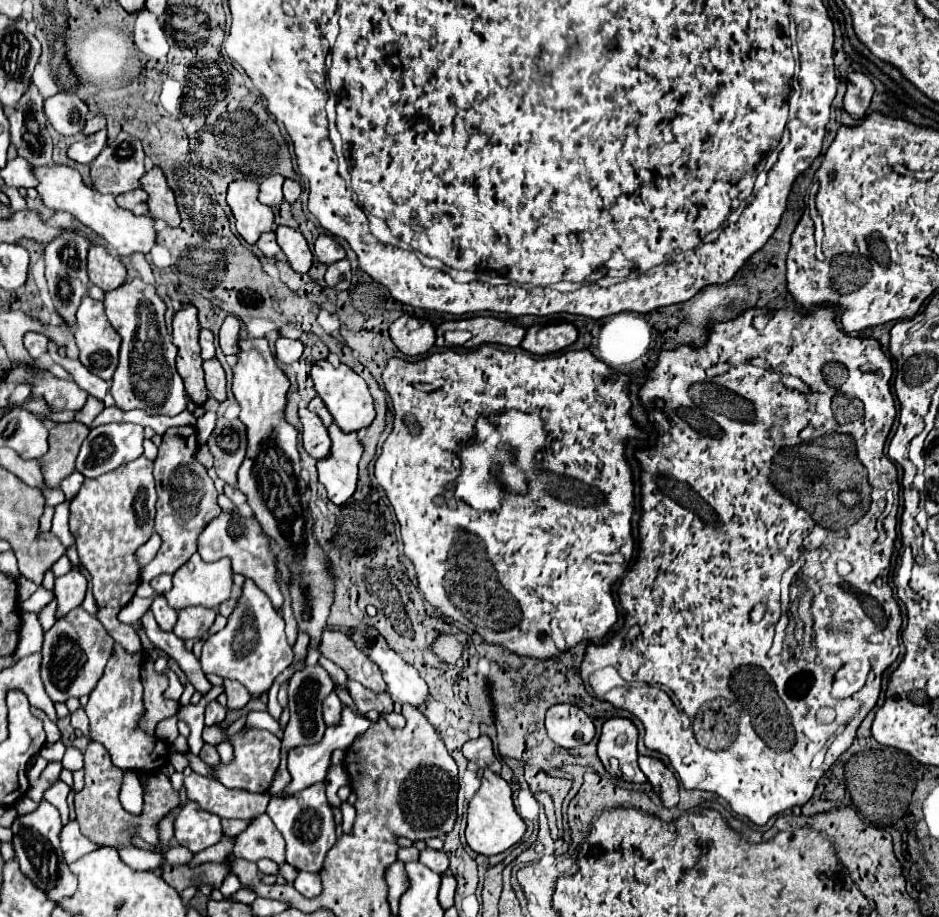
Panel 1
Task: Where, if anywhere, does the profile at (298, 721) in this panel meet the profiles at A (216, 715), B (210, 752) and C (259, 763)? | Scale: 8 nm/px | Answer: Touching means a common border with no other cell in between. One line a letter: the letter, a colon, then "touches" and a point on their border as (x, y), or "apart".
A: apart
B: apart
C: touches (278, 765)

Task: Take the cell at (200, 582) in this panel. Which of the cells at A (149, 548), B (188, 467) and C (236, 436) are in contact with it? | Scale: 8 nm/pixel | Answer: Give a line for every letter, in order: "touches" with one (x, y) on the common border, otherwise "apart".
A: apart
B: touches (183, 563)
C: apart

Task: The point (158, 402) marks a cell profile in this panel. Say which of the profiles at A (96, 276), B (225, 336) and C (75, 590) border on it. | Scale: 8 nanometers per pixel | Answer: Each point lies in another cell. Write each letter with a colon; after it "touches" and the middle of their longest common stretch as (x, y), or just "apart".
A: touches (117, 286)
B: apart
C: apart

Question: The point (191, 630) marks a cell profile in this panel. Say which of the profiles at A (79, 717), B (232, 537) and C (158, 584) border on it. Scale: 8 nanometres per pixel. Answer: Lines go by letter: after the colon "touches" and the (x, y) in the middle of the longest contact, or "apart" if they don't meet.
A: apart
B: apart
C: apart

